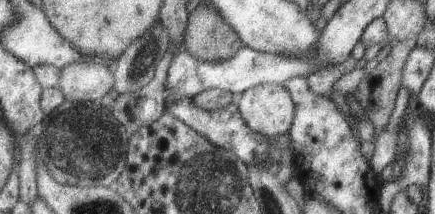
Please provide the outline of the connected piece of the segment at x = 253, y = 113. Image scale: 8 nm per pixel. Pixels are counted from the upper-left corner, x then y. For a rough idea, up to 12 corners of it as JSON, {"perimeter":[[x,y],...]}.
{"perimeter":[[277,83],[244,90],[237,105],[263,136],[288,132],[295,109]]}

